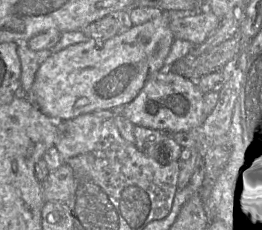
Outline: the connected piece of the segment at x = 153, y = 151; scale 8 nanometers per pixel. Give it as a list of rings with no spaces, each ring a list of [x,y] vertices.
[[[134,126],[135,146],[162,165],[179,161],[184,148],[167,132]]]

